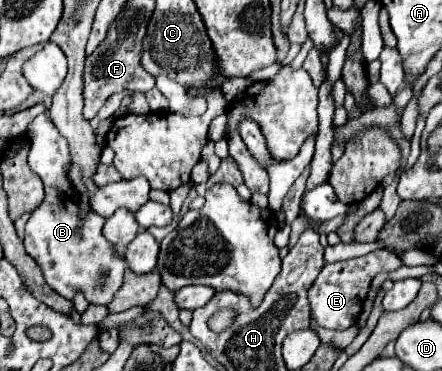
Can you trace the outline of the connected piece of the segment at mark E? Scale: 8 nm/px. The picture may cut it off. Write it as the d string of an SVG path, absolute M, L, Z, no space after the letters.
M386 249L368 253L368 255L358 257L358 259L326 263L324 269L320 271L318 279L314 281L314 285L308 291L312 317L316 319L318 325L322 325L326 329L348 329L348 327L352 327L356 323L360 311L362 311L362 303L368 295L372 277L380 271L396 271L398 267L402 267L400 259Z

